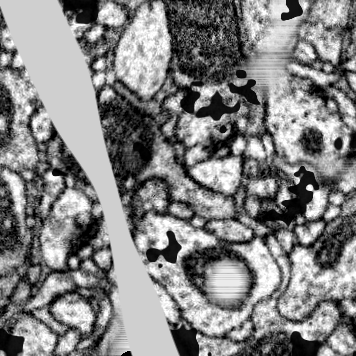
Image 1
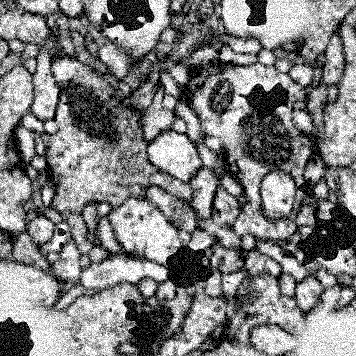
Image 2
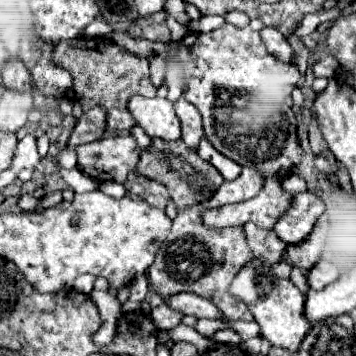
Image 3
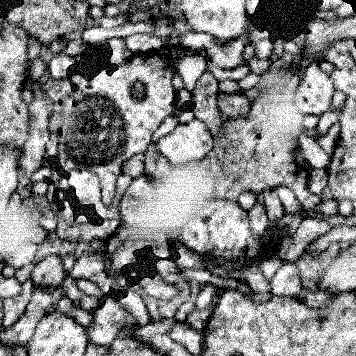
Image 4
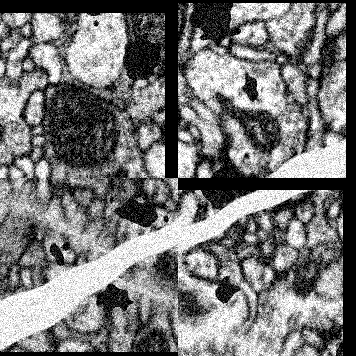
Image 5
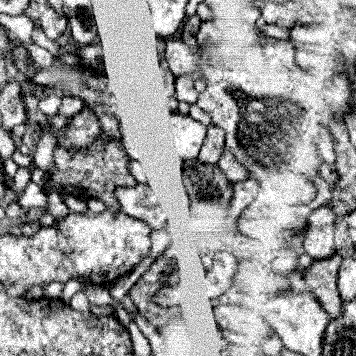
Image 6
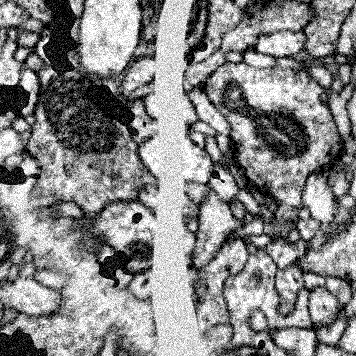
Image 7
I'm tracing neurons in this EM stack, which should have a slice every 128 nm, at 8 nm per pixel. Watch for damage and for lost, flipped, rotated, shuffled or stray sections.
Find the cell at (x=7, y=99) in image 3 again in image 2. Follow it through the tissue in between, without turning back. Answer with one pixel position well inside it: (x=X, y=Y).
(x=46, y=89)

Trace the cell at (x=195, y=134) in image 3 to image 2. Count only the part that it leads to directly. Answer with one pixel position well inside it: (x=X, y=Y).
(x=205, y=185)

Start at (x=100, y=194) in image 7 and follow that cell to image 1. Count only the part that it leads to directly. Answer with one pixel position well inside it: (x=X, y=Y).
(x=123, y=149)

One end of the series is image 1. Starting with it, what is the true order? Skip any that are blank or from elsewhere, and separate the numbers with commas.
1, 5, 7, 2, 4, 6, 3

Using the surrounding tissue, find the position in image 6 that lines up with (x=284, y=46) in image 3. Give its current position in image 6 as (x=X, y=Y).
(x=304, y=50)

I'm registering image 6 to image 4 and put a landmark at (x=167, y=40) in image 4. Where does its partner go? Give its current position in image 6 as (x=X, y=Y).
(x=206, y=43)

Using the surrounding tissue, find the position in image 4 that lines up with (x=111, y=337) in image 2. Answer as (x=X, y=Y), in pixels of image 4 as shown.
(x=244, y=337)

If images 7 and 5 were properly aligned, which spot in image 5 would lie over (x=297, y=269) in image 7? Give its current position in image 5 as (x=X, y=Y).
(x=279, y=303)

